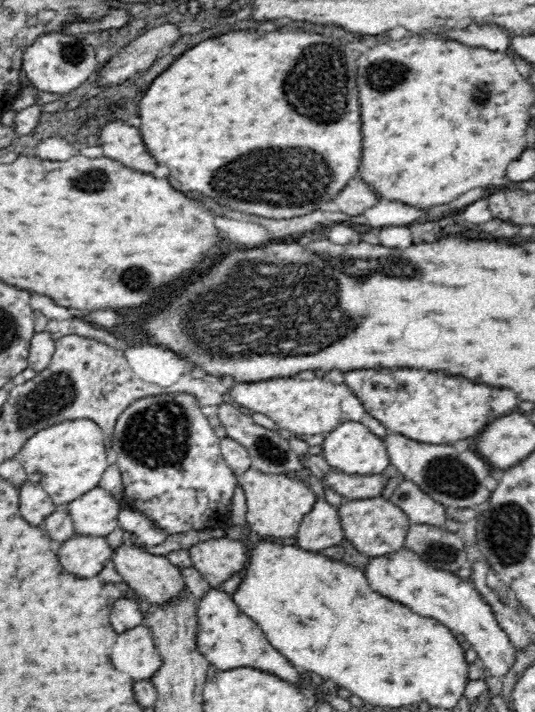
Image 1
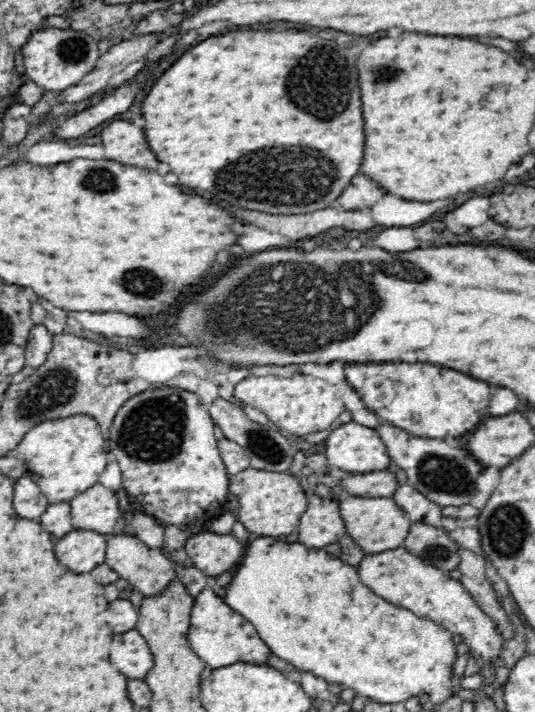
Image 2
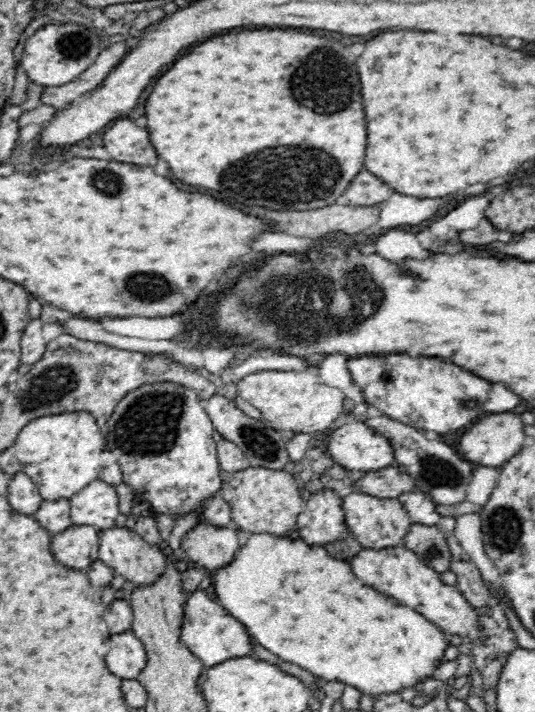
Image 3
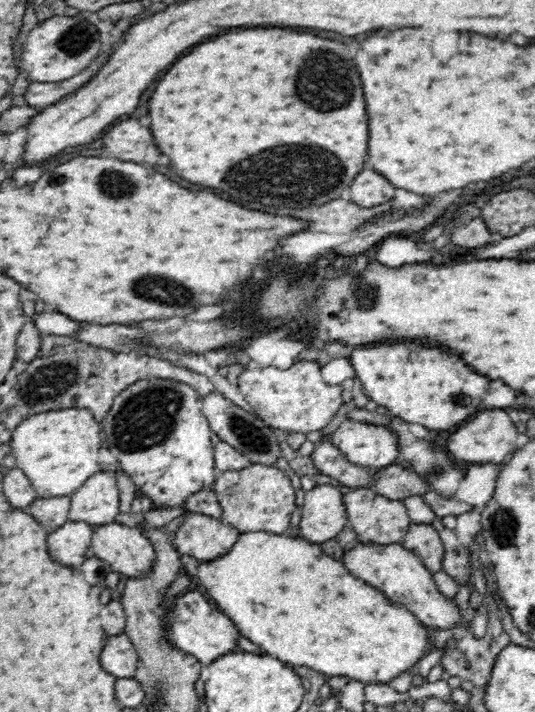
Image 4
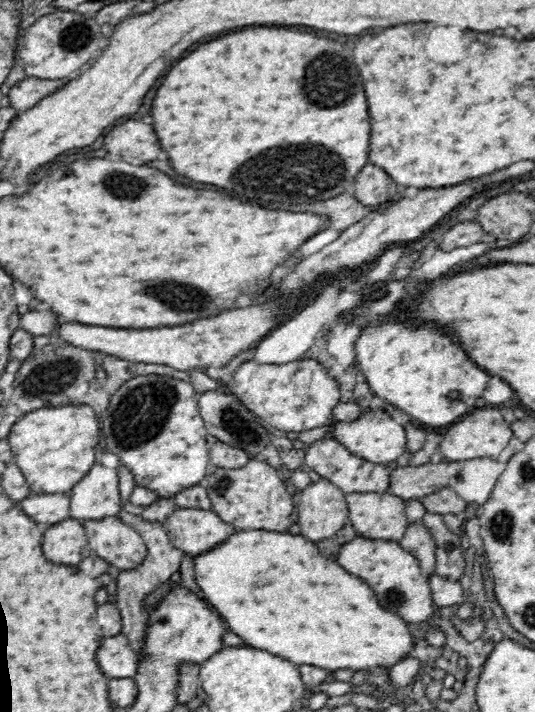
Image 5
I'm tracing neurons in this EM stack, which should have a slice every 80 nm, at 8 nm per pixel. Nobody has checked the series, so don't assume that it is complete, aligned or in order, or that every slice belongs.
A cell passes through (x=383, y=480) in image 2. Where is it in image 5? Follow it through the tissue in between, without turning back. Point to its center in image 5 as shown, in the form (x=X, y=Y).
(x=408, y=482)

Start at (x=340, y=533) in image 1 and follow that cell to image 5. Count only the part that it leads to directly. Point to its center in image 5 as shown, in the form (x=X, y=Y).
(x=323, y=507)

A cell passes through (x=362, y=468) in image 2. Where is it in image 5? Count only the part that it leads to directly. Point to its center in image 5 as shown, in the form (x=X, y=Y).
(x=376, y=436)

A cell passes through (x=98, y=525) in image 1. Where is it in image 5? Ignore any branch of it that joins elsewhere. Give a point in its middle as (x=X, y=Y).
(x=99, y=496)

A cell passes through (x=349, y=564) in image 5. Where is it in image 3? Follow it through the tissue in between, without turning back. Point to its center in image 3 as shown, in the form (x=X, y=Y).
(x=396, y=572)

